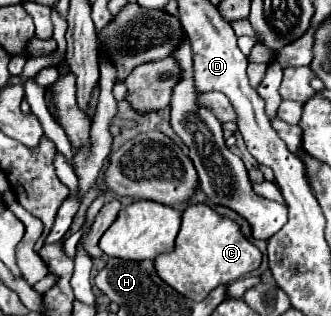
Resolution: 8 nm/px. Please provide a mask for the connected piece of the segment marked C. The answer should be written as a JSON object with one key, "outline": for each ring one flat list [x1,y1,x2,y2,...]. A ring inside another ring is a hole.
{"outline":[[190,204,182,214,182,226,176,236,176,248,154,260,156,272,174,290,192,300,204,300,216,286,228,284,256,270,262,262,262,252,242,234,240,226,220,216,208,204]]}

